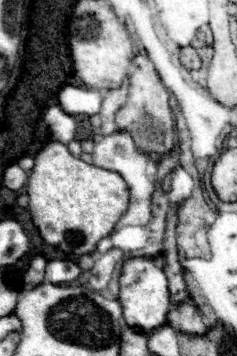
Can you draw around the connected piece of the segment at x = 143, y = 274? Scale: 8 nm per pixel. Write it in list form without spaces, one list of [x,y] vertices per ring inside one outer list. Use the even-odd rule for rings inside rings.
[[[130,258],[124,264],[122,276],[120,276],[120,304],[124,308],[124,320],[130,328],[152,332],[160,328],[160,324],[166,324],[166,314],[170,312],[170,294],[168,294],[168,282],[162,272],[154,264],[152,258]]]

